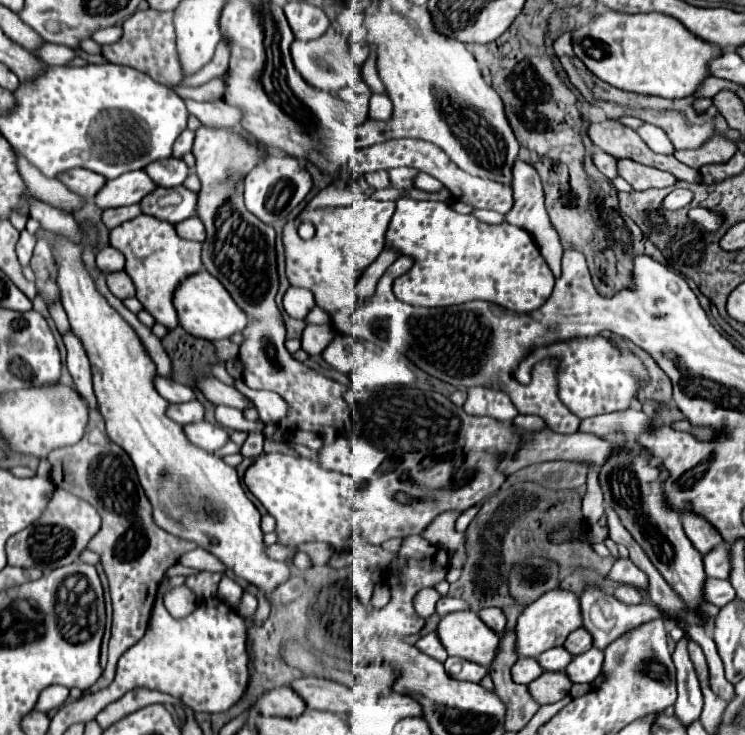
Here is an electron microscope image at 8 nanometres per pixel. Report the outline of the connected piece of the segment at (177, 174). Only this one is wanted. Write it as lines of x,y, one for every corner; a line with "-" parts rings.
163,159
163,161
155,161
153,165
147,165
147,175
153,179
155,185
159,187
177,187
183,185
183,181
187,179
187,175
191,173
191,169
185,165
183,159

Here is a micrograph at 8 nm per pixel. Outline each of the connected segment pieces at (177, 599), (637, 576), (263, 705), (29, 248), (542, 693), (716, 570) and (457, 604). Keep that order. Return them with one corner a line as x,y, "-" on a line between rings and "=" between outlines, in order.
186,585
167,592
163,601
167,611
175,618
191,614
198,604
196,596
=
623,557
623,559
617,559
615,565
611,567
609,571
609,577
615,579
615,581
621,581
621,583
627,583
627,585
633,585
637,589
647,589
647,575
633,563
629,561
629,557
=
279,687
261,695
261,699
257,701
257,709
261,715
299,717
307,709
307,703
291,687
=
23,231
19,237
19,243
17,243
17,257
19,257
21,265
29,263
31,255
33,255
33,247
35,247
35,237
=
543,673
535,681
529,683
529,693
535,697
537,703
547,705
547,703
557,703
565,695
569,695
573,681
565,673
=
721,543
715,549
711,549
711,553
705,553
703,555
703,565
705,565
707,577
727,579
727,575
729,575
729,553
727,553
727,547
=
441,597
441,599
439,599
439,605
437,605
437,615
439,615
439,617
445,617
445,615
449,615
449,613
465,611
465,609
469,609
467,601
455,599
455,597

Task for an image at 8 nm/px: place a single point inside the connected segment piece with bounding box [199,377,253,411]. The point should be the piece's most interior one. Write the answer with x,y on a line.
214,390

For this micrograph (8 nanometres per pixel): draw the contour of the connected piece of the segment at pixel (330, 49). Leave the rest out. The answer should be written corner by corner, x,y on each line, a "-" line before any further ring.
329,27
327,33
323,33
323,37
317,37
315,41
295,39
291,43
291,57
293,57
295,69
301,73
301,77
309,85
313,85
317,89
325,89
325,91
339,91
339,89
347,87
349,85
347,77
355,79
355,75
359,73
351,61
349,41
343,37
341,31
335,31
333,27

